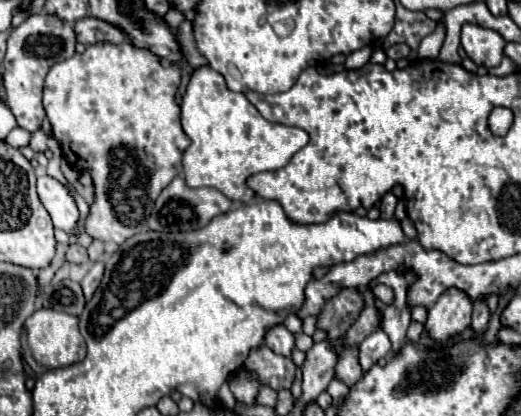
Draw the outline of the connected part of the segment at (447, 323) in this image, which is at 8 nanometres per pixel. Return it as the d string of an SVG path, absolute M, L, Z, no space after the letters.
M448 288L428 310L426 330L436 340L446 340L456 332L462 332L472 318L472 302L464 290Z

